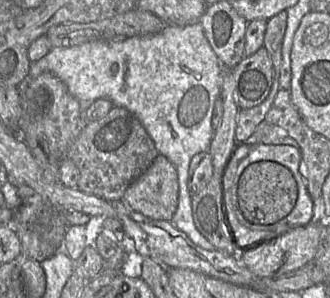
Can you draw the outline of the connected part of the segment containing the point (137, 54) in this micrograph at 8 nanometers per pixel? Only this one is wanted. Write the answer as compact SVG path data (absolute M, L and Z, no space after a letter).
M199 22L185 26L166 25L162 31L152 35L134 36L123 40L97 40L71 47L54 47L40 60L31 62L29 78L32 80L45 72L56 76L66 85L69 93L78 100L82 113L85 113L96 100L107 98L114 106L124 107L136 115L159 154L166 156L177 170L178 205L171 222L196 245L206 250L214 250L214 245L194 224L192 199L188 190L190 161L195 154L208 151L214 134L211 126L212 113L222 83L222 63L212 50L202 25Z

